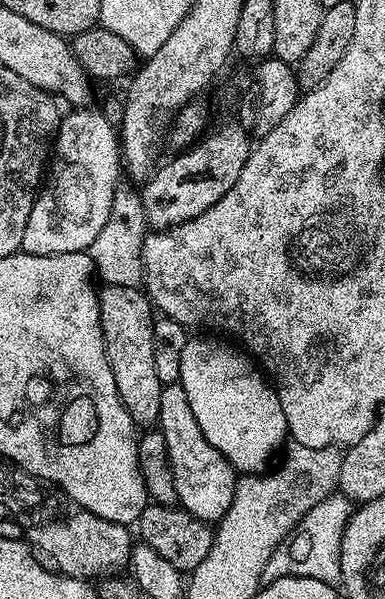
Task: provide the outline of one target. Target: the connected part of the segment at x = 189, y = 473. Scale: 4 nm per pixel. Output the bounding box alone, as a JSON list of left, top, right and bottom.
[157,384,237,524]

